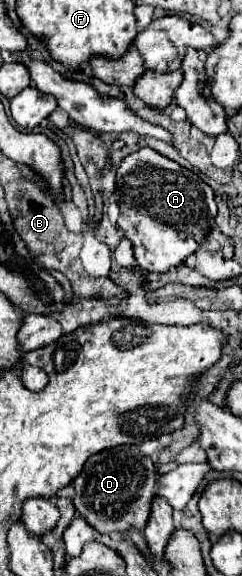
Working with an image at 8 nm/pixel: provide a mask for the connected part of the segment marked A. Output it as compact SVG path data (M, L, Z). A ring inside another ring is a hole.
M141 147L121 161L117 169L115 197L121 209L117 221L119 229L123 229L125 237L133 243L139 267L155 273L165 273L195 253L199 243L211 231L217 215L213 189L199 179L199 175L161 157L151 147ZM173 233L189 233L189 237L179 239L173 237Z

